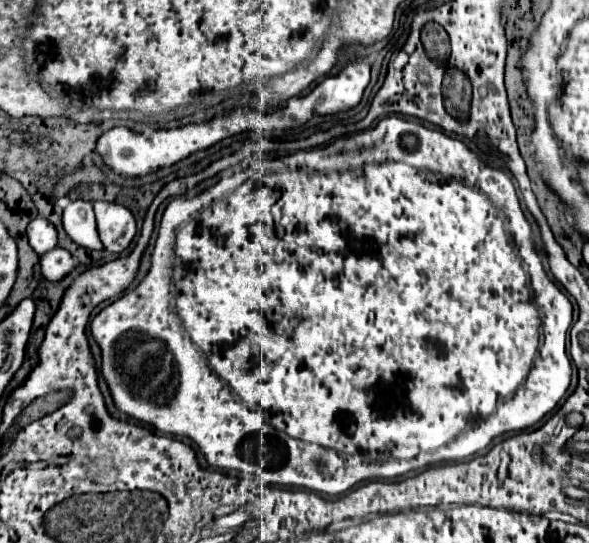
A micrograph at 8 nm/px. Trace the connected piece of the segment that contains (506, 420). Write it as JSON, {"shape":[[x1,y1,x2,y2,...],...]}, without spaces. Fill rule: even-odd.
{"shape":[[391,115,391,117,385,117,385,119,381,119,381,121,379,121,379,123,377,123,377,127,373,127,373,129,367,129,367,131,361,131,361,133,357,133,357,135,347,135,347,136,343,136,343,137,340,137,340,138,338,138,338,139,336,139,336,140,335,140,335,141,334,141,334,142,333,142,333,143,332,143,332,144,331,144,331,145,328,145,328,146,326,146,326,147,316,147,316,148,312,148,312,149,310,149,310,150,308,150,308,149,307,149,307,150,299,150,299,151,297,151,297,152,294,152,294,153,293,153,293,154,290,154,290,155,286,155,286,156,274,156,274,157,273,157,273,158,271,158,271,157,266,157,266,156,265,156,265,157,263,157,263,158,262,158,262,159,260,159,260,160,257,160,257,161,256,161,256,162,254,162,254,163,253,163,253,179,249,179,249,181,247,181,247,180,248,180,248,179,249,179,249,174,248,174,248,173,247,173,247,172,243,172,243,173,242,173,242,171,241,171,241,172,236,172,236,173,234,173,234,174,233,174,233,175,232,175,232,176,230,176,230,177,229,177,229,178,228,178,228,177,227,177,227,178,225,178,225,177,223,177,223,178,221,178,221,179,220,179,220,180,219,180,219,182,217,182,217,183,223,183,223,185,225,185,225,183,227,183,227,187,229,187,229,189,231,189,231,191,229,191,229,193,221,193,221,197,223,197,223,196,224,196,224,195,225,195,225,197,223,197,223,199,220,199,220,198,221,198,221,197,217,197,217,199,213,199,213,193,205,193,205,191,207,191,207,189,206,189,206,190,204,190,204,191,203,191,203,192,202,192,202,193,200,193,200,194,198,194,198,195,195,195,195,196,193,196,193,197,176,197,176,198,174,198,174,200,173,200,173,201,171,201,171,202,170,202,170,203,169,203,169,205,168,205,168,206,167,206,167,207,166,207,166,209,165,209,165,211,164,211,164,213,163,213,163,216,162,216,162,219,161,219,161,224,160,224,160,228,159,228,159,232,158,232,158,237,157,237,157,240,156,240,156,243,155,243,155,246,154,246,154,249,153,249,153,252,152,252,152,255,151,255,151,269,149,269,149,273,147,273,147,277,145,277,145,279,143,279,143,281,141,281,141,283,139,283,139,287,137,287,137,289,133,289,133,291,129,291,129,293,125,293,125,295,123,295,123,297,119,297,119,299,117,299,117,301,113,301,113,303,111,303,111,305,107,305,107,307,105,307,105,309,103,309,103,311,101,311,101,313,99,313,99,315,97,315,97,317,95,317,95,319,93,319,93,323,91,323,91,333,93,333,93,337,95,337,95,341,97,341,97,343,99,343,99,347,101,347,101,355,103,355,103,369,101,369,101,373,103,373,103,377,105,377,105,381,107,381,107,385,109,385,109,391,111,391,111,395,113,395,113,401,115,401,115,405,117,405,117,409,119,409,119,411,121,411,121,413,125,413,125,415,131,415,131,417,135,417,135,419,139,419,139,421,143,421,143,423,149,423,149,425,153,425,153,427,155,427,155,429,157,429,157,431,161,431,161,433,165,433,165,435,175,435,175,437,187,437,187,439,191,439,191,441,193,441,193,443,197,443,197,447,199,447,199,449,201,449,201,453,203,453,203,455,205,455,205,459,207,459,207,463,209,463,209,465,213,465,213,467,217,467,217,469,225,469,225,471,231,471,231,469,233,469,233,471,243,471,243,473,255,473,255,475,257,475,257,477,259,477,259,479,261,479,261,481,263,481,263,483,267,483,267,485,283,485,283,487,301,487,301,489,307,489,307,491,313,491,313,493,321,493,321,495,339,495,339,493,345,493,345,491,349,491,349,489,351,489,351,487,353,487,353,485,357,485,357,483,361,483,361,481,369,481,369,479,393,479,393,477,399,477,399,475,405,475,405,473,409,473,409,471,415,471,415,469,423,469,423,467,427,467,427,465,433,465,433,463,443,463,443,461,463,461,463,459,467,459,467,457,471,457,471,455,475,455,475,453,477,453,477,451,481,451,481,449,487,449,487,445,489,445,489,443,491,443,491,441,493,441,493,439,495,439,495,437,499,437,499,435,505,435,505,433,515,433,515,431,523,431,523,429,525,429,525,427,531,427,531,425,535,425,535,423,537,423,537,421,541,421,541,419,543,419,543,415,547,415,547,413,549,413,549,411,553,411,553,407,555,407,555,405,557,405,557,403,559,403,559,399,561,399,561,397,563,397,563,395,565,395,565,391,567,391,567,387,569,387,569,381,571,381,571,359,569,359,569,355,567,355,567,351,565,351,565,335,567,335,567,332,568,332,568,330,569,330,569,325,571,325,571,315,573,315,573,307,571,307,571,303,569,303,569,299,567,299,567,297,565,297,565,295,563,295,563,293,561,293,561,289,559,289,559,287,557,287,557,285,555,285,555,283,553,283,553,279,549,279,549,275,545,275,545,271,543,271,543,265,541,265,541,259,539,259,539,255,537,255,537,251,535,251,535,249,533,249,533,241,531,241,531,227,529,227,529,223,527,223,527,219,525,219,525,215,523,215,523,210,522,210,522,208,521,208,521,203,519,203,519,199,517,199,517,197,515,197,515,187,513,187,513,183,511,183,511,179,509,179,509,177,507,177,507,173,505,173,505,171,501,171,501,169,493,169,493,167,489,167,489,165,485,165,485,163,483,163,483,161,481,161,481,159,479,159,479,157,477,157,477,155,475,155,475,153,473,153,473,151,469,151,469,147,467,147,467,145,465,145,465,143,461,143,461,141,459,141,459,139,453,139,453,137,449,137,449,135,445,135,445,133,443,133,443,131,433,131,433,129,429,129,429,127,423,127,423,125,419,125,419,123,415,123,415,121,413,121,413,119,405,119,405,117,397,117,397,115],[457,177,475,177,475,179,477,179,477,181,479,181,479,179,481,179,481,191,479,191,479,189,477,189,477,187,469,187,469,185,467,185,467,183,463,183,463,181,461,181,461,179,457,179],[203,357,205,357,205,361,207,361,207,365,209,365,209,367,211,367,211,369,213,369,213,371,215,371,215,373,209,373,209,371,203,371]]}

